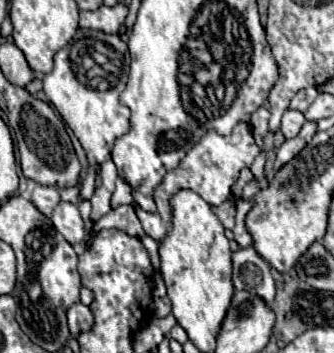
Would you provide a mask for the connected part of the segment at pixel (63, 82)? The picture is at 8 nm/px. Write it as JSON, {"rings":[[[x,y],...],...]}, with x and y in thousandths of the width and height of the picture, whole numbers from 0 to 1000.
{"rings":[[[192,130],[162,153],[162,193],[156,193],[156,204],[144,204],[126,221],[126,232],[132,232],[138,278],[180,317],[192,346],[216,363],[216,374],[228,380],[228,391],[246,402],[251,425],[263,431],[269,482],[260,484],[257,513],[240,516],[240,567],[263,567],[284,544],[287,487],[281,487],[281,476],[329,448],[341,397],[389,368],[389,312],[359,289],[353,244],[329,249],[317,261],[299,261],[299,255],[275,255],[275,249],[240,238],[210,193],[204,147],[210,147],[210,130]]]}

